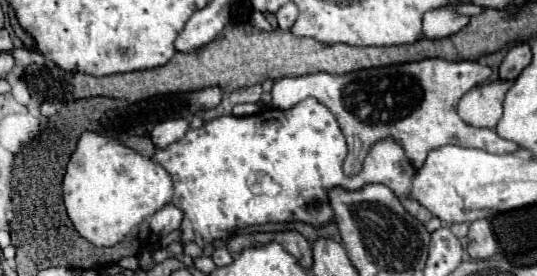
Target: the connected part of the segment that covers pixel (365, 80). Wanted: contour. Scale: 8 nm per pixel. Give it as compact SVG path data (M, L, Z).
M422 59L390 67L362 69L346 75L314 73L304 77L284 77L274 81L272 105L278 109L290 109L306 97L316 97L328 105L350 147L344 161L346 175L354 175L356 169L360 169L366 153L376 141L390 137L404 147L406 157L418 169L426 153L440 145L478 147L490 153L514 153L520 149L518 143L502 139L494 129L478 129L474 125L466 125L458 117L458 101L462 95L474 85L486 81L490 75L492 69L478 61Z

